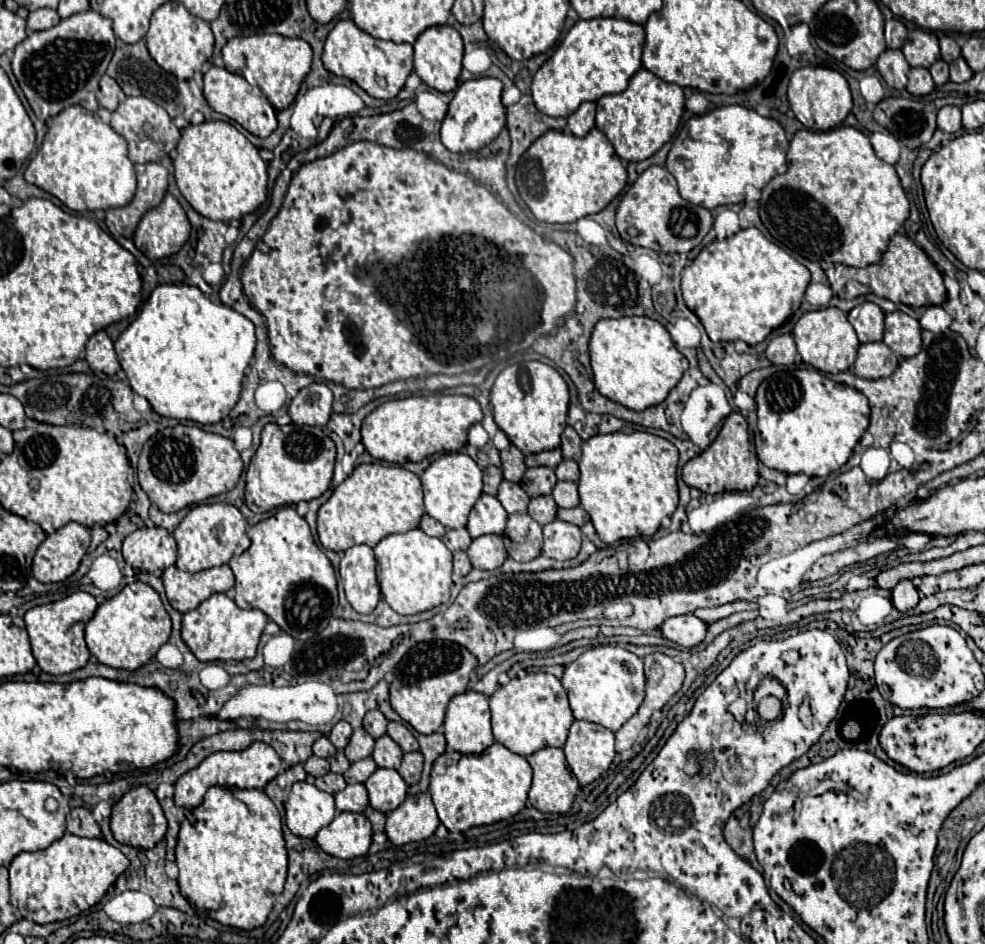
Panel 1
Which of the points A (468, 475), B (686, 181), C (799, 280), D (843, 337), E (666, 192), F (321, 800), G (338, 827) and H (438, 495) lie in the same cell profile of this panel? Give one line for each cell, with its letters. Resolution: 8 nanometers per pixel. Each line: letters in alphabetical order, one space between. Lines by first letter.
A H
B
C
D
E
F
G

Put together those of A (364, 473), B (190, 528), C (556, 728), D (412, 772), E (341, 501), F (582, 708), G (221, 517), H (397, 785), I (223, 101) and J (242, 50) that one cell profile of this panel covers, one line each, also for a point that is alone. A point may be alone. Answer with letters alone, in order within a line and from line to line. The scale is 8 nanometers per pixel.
A E
B G
C
D
F
H
I
J

